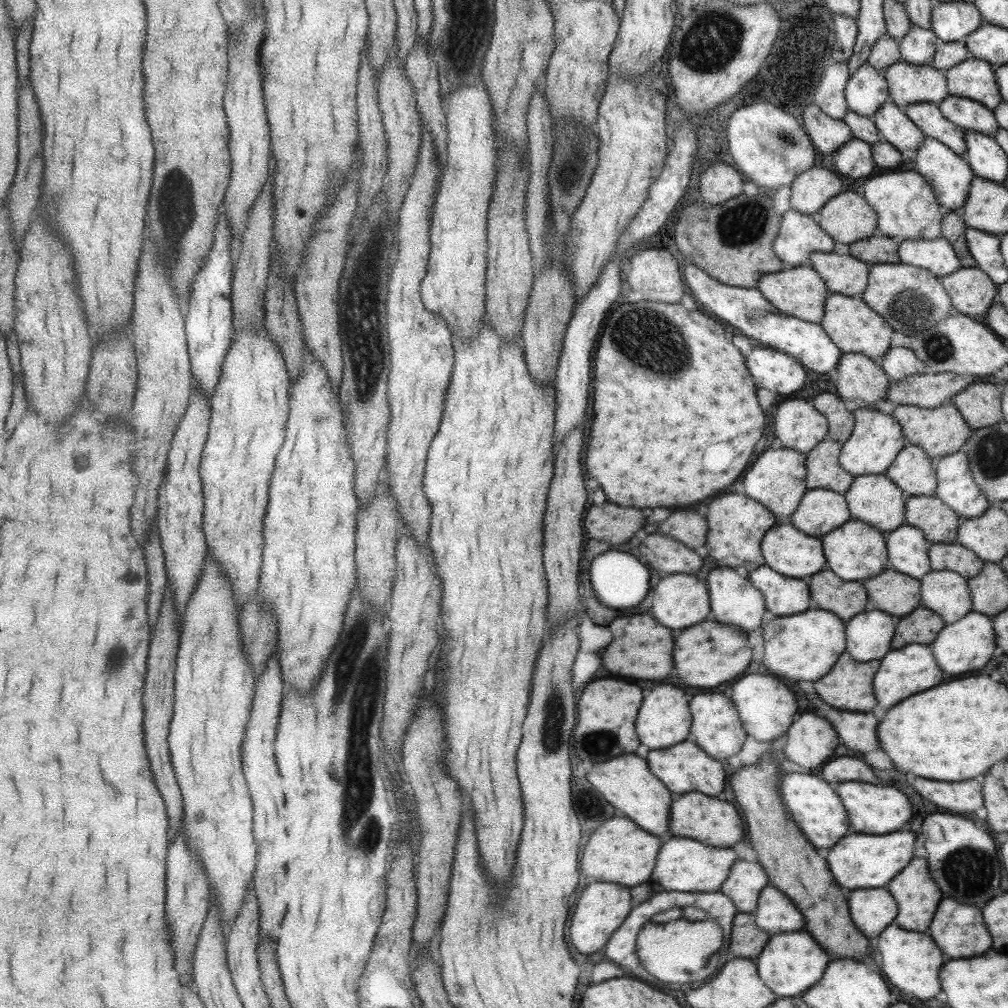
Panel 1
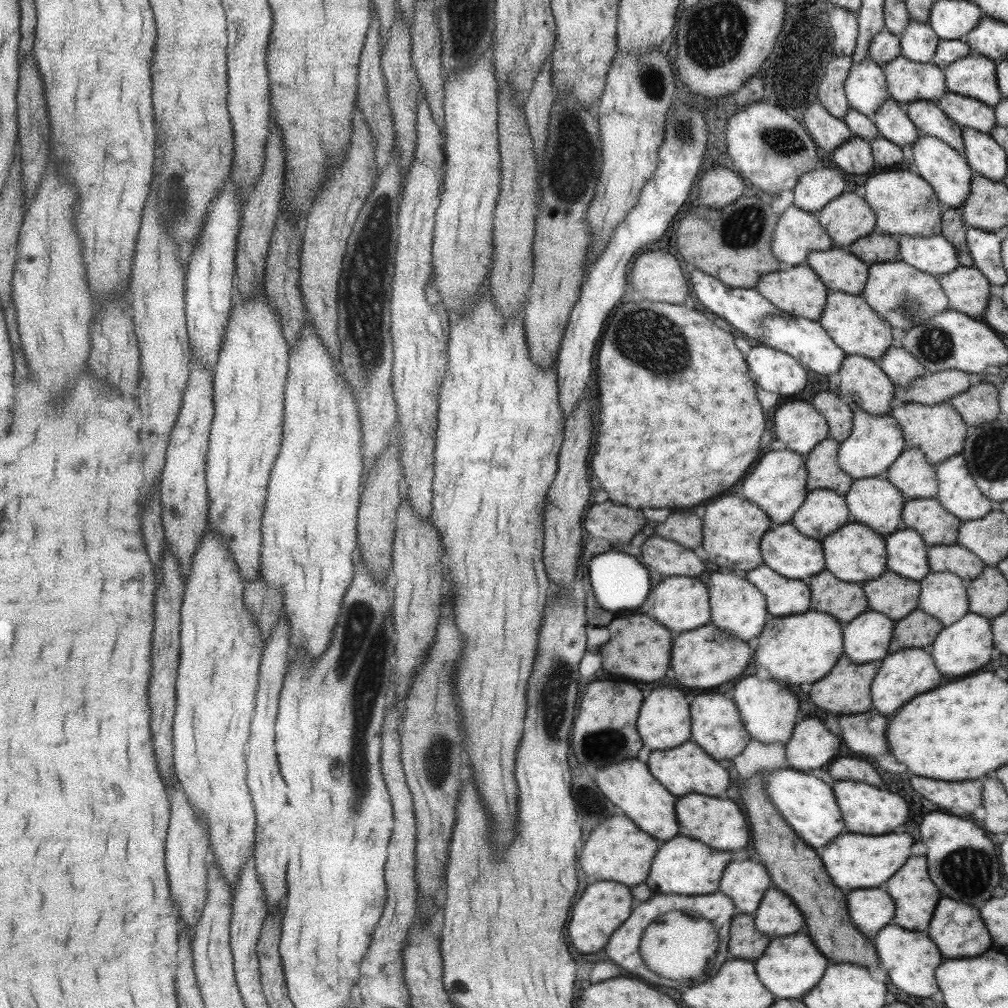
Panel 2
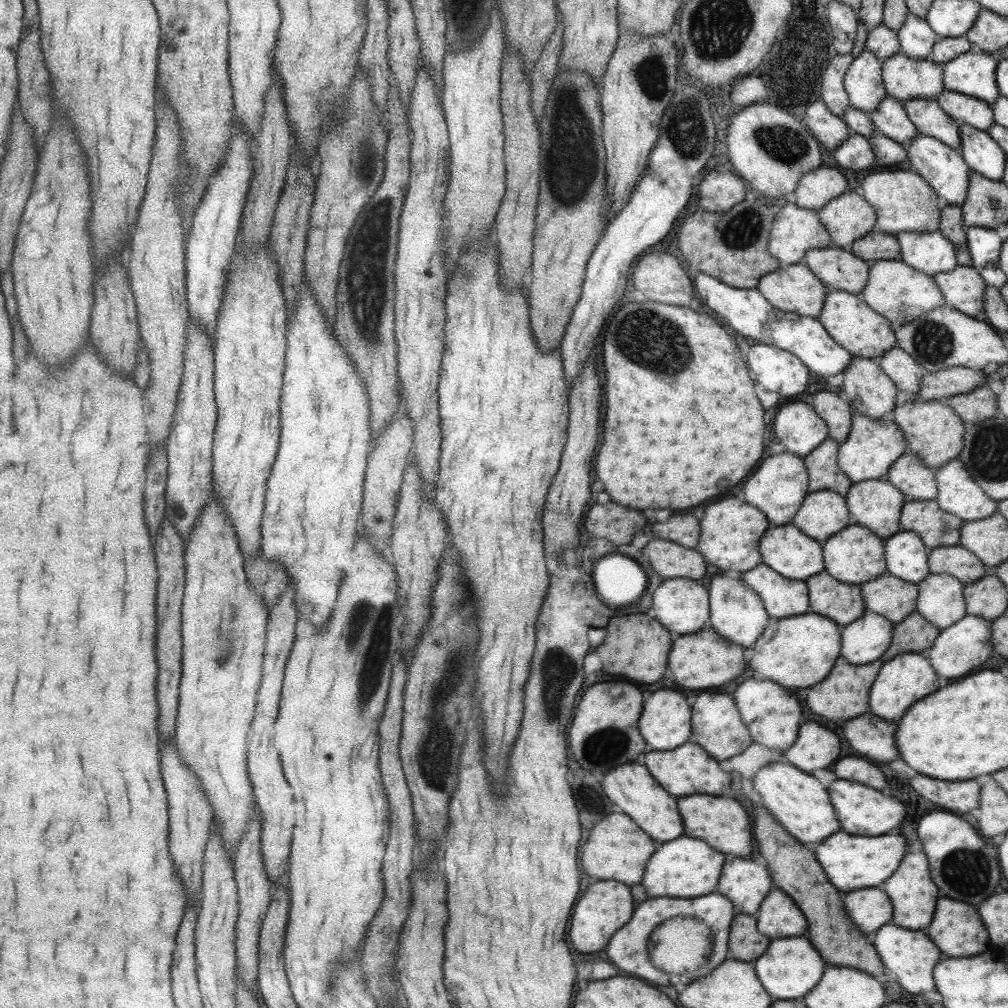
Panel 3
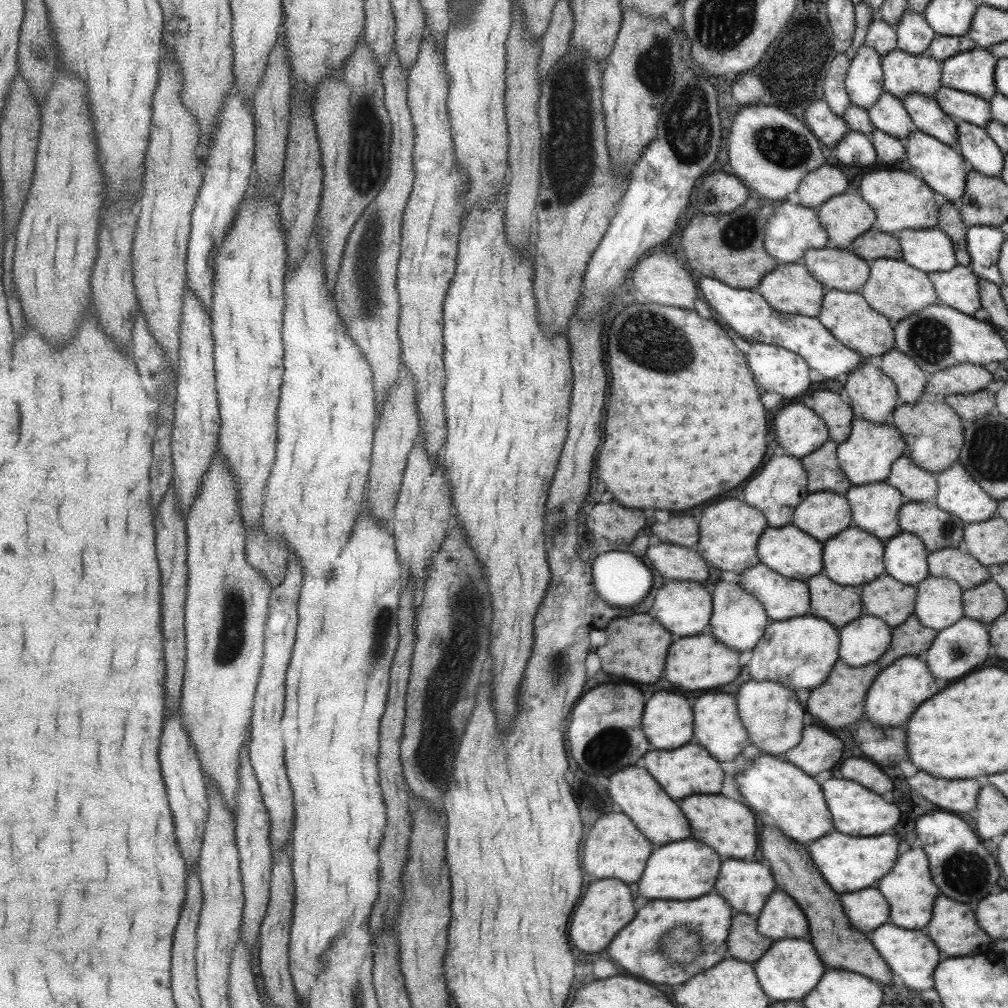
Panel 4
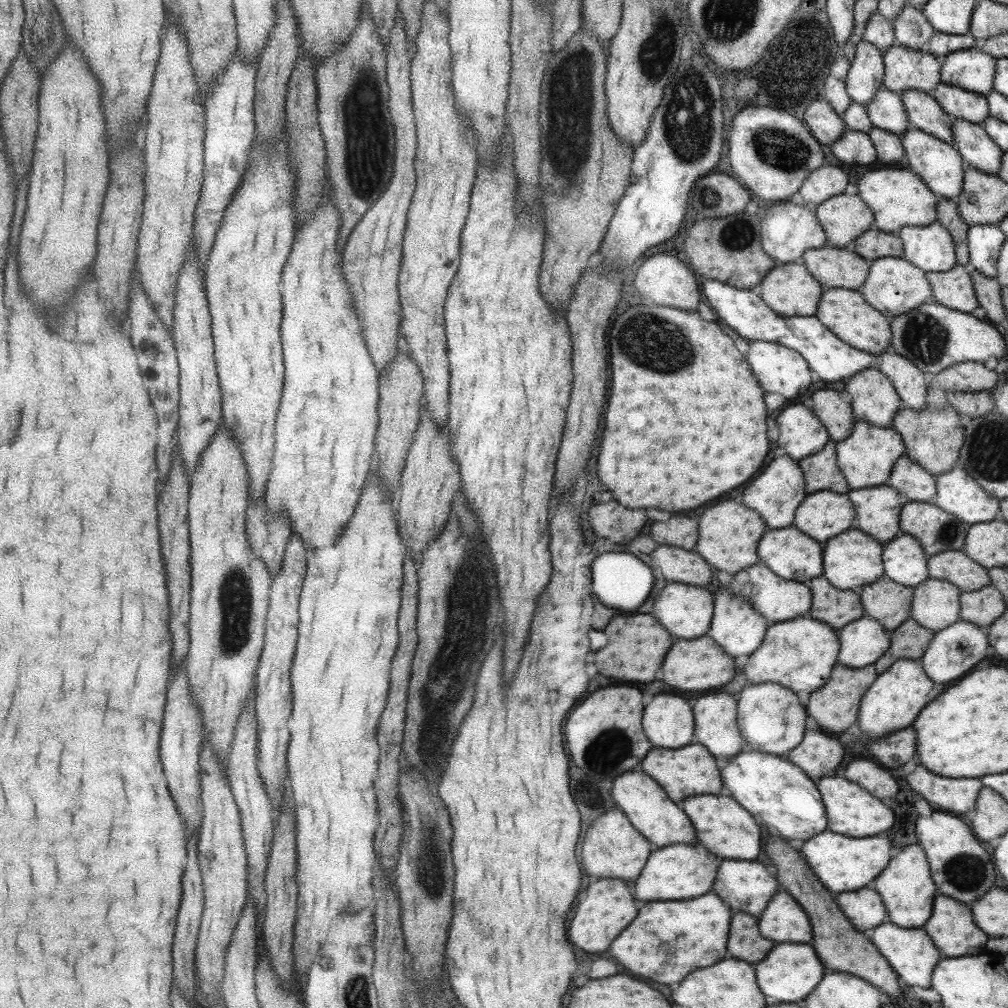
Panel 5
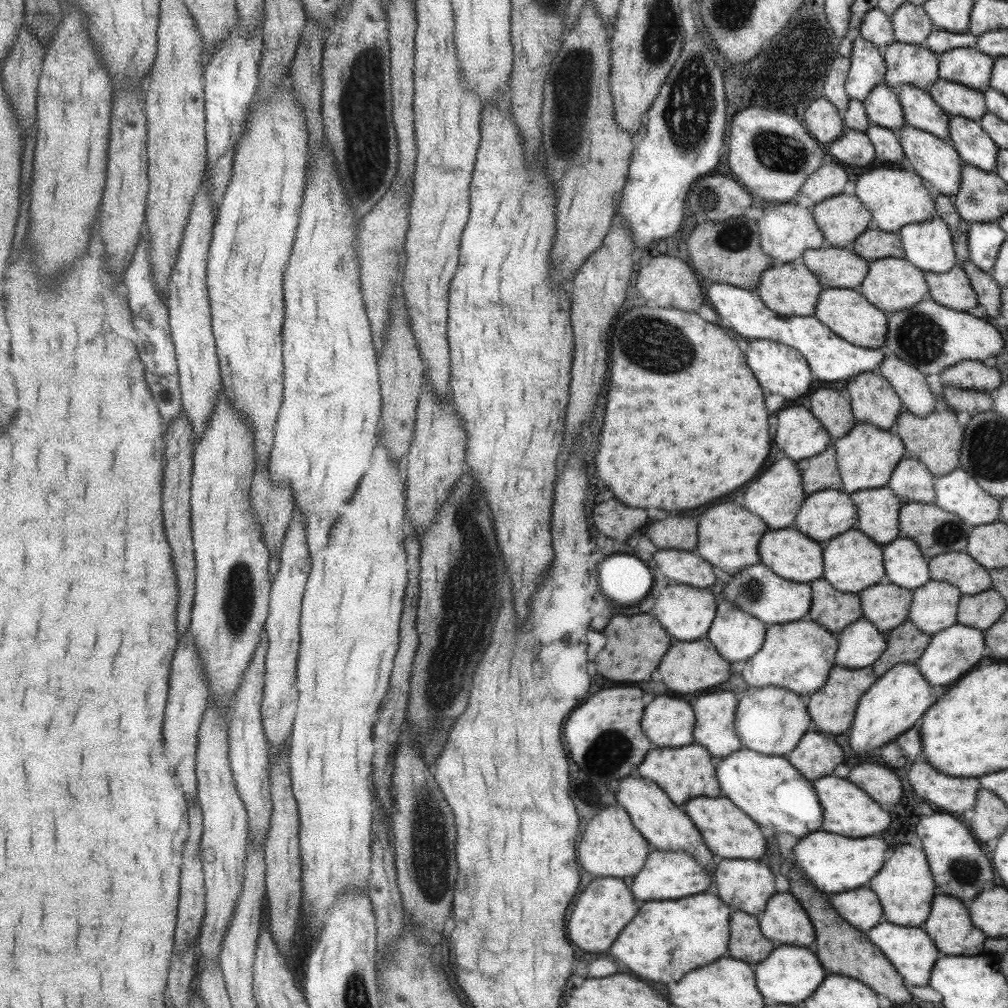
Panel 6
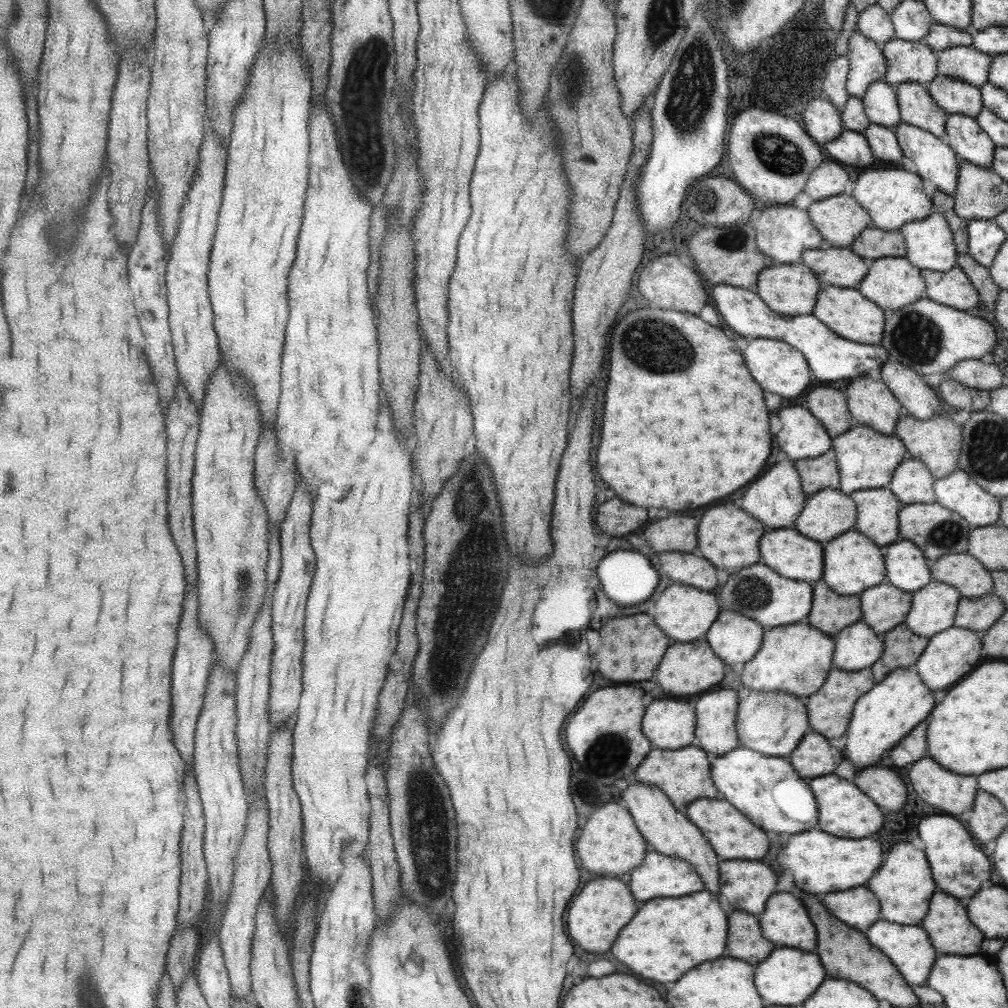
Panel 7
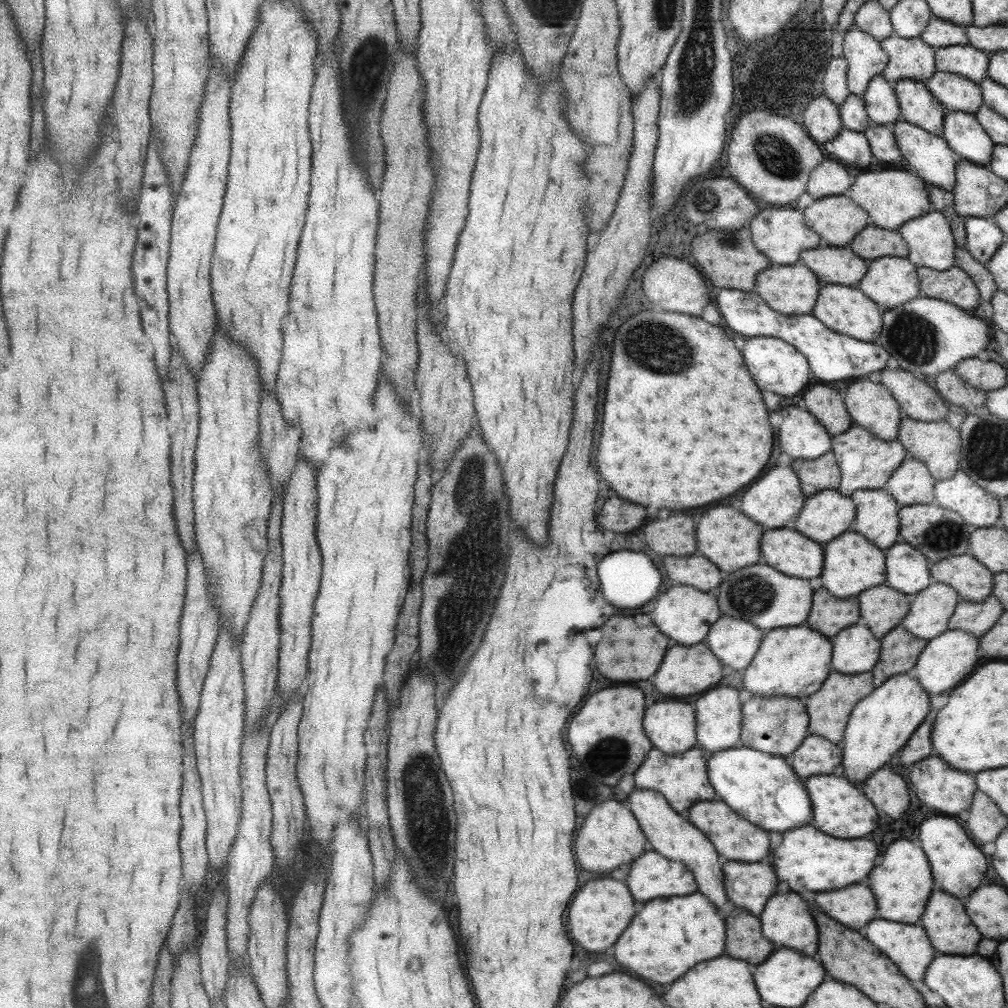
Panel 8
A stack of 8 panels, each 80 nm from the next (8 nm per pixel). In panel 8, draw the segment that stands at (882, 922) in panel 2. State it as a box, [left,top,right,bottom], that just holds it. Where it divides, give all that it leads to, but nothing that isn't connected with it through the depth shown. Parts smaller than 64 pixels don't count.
[813,884,877,930]

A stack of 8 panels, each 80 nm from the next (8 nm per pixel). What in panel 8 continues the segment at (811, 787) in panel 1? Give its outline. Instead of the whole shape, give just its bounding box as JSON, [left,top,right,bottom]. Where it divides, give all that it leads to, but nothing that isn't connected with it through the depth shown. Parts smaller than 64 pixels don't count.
[706,746,811,832]

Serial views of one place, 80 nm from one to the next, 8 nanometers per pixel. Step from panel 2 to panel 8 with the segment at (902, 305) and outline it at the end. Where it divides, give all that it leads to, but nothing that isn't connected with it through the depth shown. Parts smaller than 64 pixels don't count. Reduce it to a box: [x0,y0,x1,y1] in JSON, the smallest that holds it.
[856,257,921,311]

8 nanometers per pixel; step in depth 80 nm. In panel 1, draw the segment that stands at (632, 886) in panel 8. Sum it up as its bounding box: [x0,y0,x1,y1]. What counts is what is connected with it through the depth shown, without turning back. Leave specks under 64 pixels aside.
[649,836,735,892]

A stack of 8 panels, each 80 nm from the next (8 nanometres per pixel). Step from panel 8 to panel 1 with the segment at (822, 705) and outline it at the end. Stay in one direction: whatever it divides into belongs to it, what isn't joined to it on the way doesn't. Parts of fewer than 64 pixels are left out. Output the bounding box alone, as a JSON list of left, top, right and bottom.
[813,651,880,711]

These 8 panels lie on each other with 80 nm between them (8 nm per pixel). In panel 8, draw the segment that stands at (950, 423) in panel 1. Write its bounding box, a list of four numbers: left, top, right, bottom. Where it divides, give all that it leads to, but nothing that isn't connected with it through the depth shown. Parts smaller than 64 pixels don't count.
[896,416,960,481]

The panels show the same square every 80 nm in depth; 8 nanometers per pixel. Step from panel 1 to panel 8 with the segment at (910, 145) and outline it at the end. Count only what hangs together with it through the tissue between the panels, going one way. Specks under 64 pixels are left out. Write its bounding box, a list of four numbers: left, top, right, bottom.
[861,74,900,125]

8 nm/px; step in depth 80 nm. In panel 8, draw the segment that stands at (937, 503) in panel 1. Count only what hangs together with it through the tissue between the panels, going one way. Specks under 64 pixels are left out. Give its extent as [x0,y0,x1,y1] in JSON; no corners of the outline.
[898,502,976,562]

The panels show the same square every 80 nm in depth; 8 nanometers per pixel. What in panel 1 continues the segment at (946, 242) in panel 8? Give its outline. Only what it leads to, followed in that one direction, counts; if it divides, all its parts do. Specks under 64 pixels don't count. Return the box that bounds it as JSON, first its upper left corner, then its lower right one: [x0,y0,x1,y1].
[897,236,961,277]

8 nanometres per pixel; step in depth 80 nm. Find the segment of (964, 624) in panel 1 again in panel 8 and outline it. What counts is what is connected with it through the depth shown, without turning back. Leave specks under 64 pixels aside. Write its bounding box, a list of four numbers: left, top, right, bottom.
[908,630,979,696]

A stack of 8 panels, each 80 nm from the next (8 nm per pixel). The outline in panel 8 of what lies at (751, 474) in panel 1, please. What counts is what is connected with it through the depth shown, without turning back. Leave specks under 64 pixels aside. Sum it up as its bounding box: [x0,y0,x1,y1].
[741,466,805,530]

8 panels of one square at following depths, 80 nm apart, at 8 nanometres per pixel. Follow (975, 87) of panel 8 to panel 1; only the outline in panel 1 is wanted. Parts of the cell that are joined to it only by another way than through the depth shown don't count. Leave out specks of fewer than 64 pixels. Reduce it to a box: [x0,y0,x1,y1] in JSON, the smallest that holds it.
[938,95,998,137]

